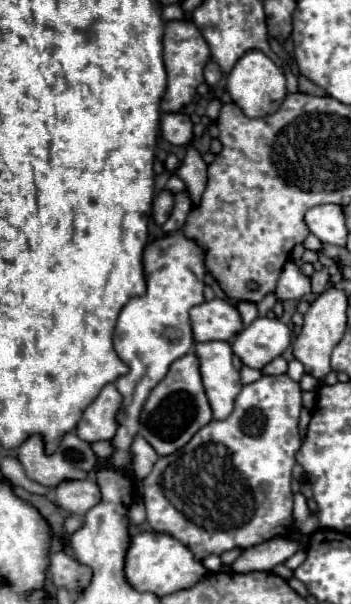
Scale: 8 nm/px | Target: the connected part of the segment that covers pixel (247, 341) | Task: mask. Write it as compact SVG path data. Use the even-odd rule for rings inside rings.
M255 318L239 332L231 348L249 368L261 370L291 344L291 330L279 318Z

